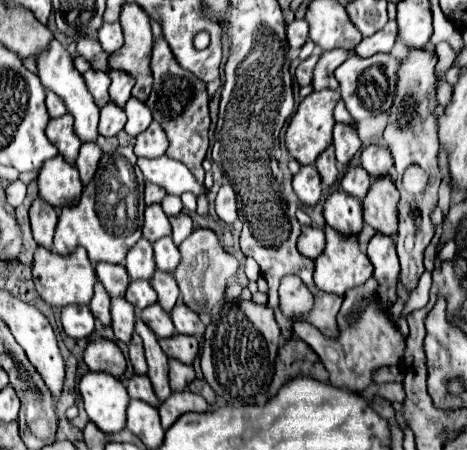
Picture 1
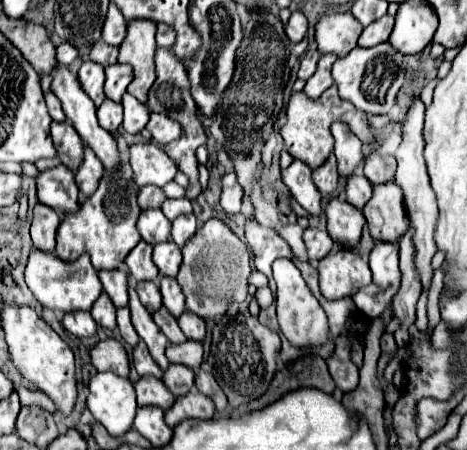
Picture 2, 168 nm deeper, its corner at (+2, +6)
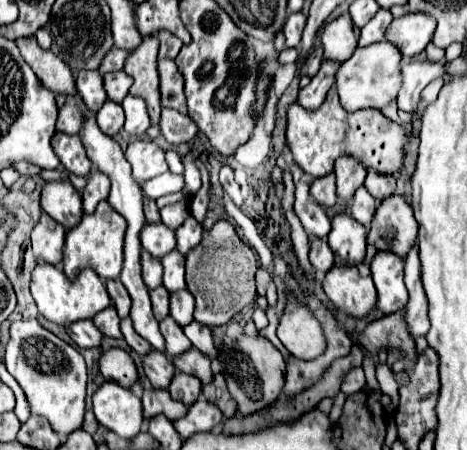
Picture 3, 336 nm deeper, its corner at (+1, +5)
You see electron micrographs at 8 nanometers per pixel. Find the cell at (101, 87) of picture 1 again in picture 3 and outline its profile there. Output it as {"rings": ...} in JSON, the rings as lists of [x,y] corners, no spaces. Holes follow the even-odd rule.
{"rings":[[[79,71],[77,91],[91,111],[99,111],[99,107],[107,101],[105,89],[103,89],[103,77],[99,71]]]}

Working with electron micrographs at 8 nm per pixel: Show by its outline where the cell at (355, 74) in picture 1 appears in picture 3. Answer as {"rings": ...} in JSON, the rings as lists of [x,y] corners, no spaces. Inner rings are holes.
{"rings":[[[379,41],[369,47],[357,47],[353,57],[341,63],[335,73],[335,87],[341,99],[341,105],[353,113],[359,109],[383,109],[397,99],[401,87],[401,51],[389,41]]]}

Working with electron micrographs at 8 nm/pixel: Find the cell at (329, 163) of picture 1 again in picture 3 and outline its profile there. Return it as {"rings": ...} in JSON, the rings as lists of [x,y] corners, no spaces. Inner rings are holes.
{"rings":[[[329,173],[329,175],[325,175],[325,177],[315,179],[315,181],[311,183],[309,193],[311,193],[311,197],[313,197],[317,203],[331,207],[331,205],[335,203],[335,199],[337,199],[337,195],[335,195],[335,175]]]}

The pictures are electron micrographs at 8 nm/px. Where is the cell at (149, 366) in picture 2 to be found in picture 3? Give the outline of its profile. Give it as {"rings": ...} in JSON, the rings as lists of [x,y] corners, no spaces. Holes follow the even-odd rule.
{"rings":[[[151,349],[143,357],[143,371],[145,371],[147,379],[151,381],[151,385],[157,389],[167,389],[173,375],[175,375],[173,363],[163,353],[159,353],[155,349]]]}

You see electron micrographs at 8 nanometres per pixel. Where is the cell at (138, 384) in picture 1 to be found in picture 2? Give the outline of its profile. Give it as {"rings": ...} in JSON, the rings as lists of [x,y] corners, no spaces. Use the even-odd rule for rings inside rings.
{"rings":[[[144,376],[136,384],[136,394],[138,394],[138,406],[158,406],[162,410],[168,410],[174,404],[174,396],[166,390],[164,382],[154,378],[154,376]]]}

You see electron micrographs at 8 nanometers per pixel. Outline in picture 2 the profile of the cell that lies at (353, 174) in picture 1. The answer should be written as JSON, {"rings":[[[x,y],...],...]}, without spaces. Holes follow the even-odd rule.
{"rings":[[[358,170],[354,176],[348,178],[348,184],[346,184],[346,200],[354,208],[362,210],[370,198],[372,198],[372,186],[370,186],[370,182],[366,182],[366,176]]]}

